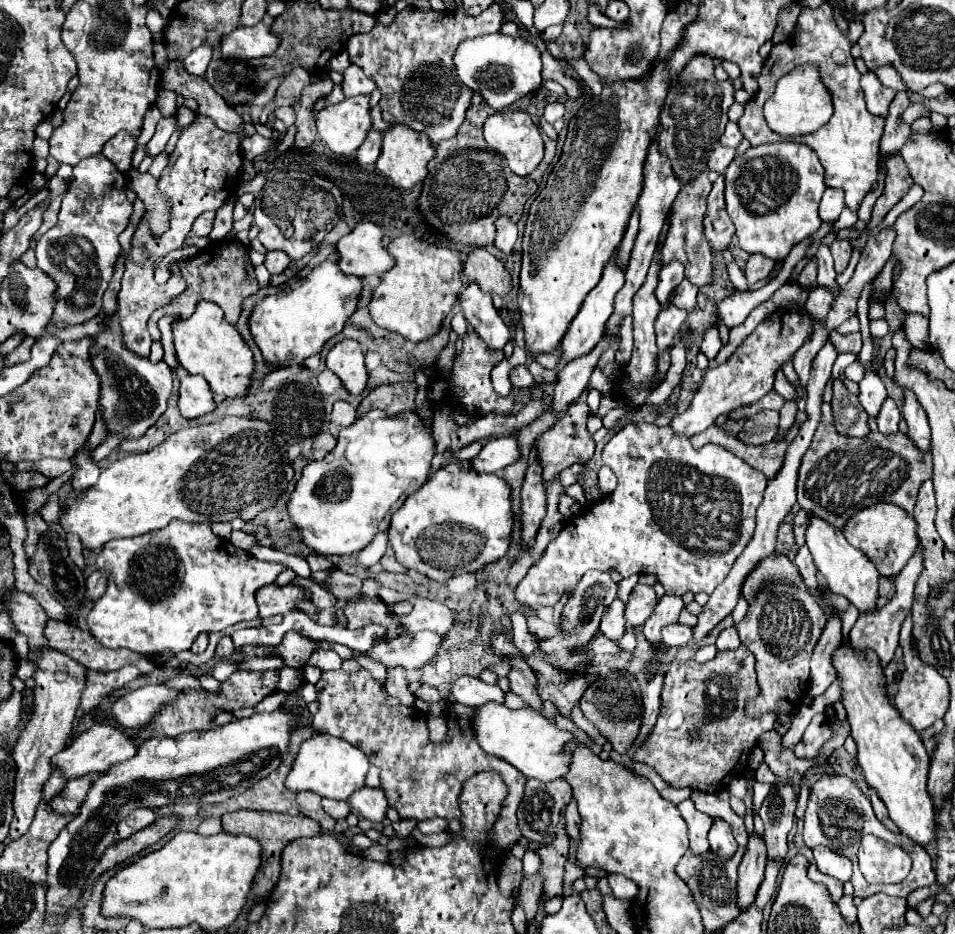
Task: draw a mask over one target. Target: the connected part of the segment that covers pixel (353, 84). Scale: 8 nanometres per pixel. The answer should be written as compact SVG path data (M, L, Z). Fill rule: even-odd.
M350 65L344 71L344 81L342 81L342 93L344 97L356 97L356 95L370 95L376 89L370 77L364 75L364 71L356 65Z

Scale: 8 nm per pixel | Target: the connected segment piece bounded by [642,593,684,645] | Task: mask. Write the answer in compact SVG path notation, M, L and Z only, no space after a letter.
M664 593L664 597L658 601L654 613L650 615L650 619L644 623L642 633L648 641L660 645L660 629L668 623L676 623L680 617L680 611L684 609L684 601L680 595L668 595Z

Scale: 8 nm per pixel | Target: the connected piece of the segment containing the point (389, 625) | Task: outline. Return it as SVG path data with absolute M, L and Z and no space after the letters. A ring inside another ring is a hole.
M373 579L364 580L364 597L360 601L352 601L344 607L344 615L348 619L348 629L360 629L370 623L378 623L386 629L388 639L396 639L400 635L406 635L406 631L400 631L400 623L396 621L394 613L382 601L378 601L379 588L366 588L379 586L379 583ZM368 590L368 597L366 597Z

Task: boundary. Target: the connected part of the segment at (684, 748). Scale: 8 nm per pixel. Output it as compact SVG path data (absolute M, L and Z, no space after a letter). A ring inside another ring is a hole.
M740 645L732 651L718 651L714 661L696 663L694 659L688 661L672 661L666 669L664 677L664 691L662 691L662 709L658 721L652 729L652 735L644 741L642 747L634 749L632 759L650 765L670 787L692 787L704 793L714 793L718 789L728 787L732 779L738 779L748 769L748 755L756 747L758 737L774 727L776 719L748 719L744 715L744 703L748 697L756 697L760 687L756 679L756 659L748 647ZM698 727L702 731L702 741L692 743L688 741L688 733Z

